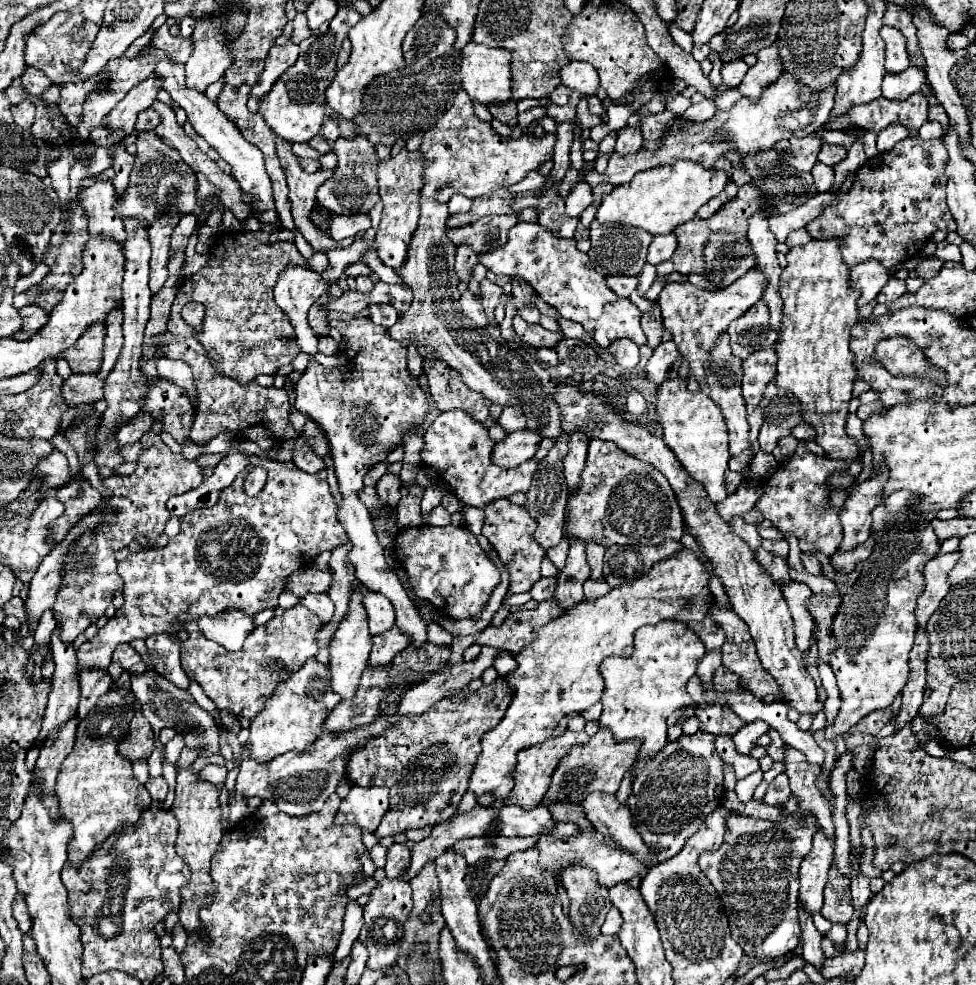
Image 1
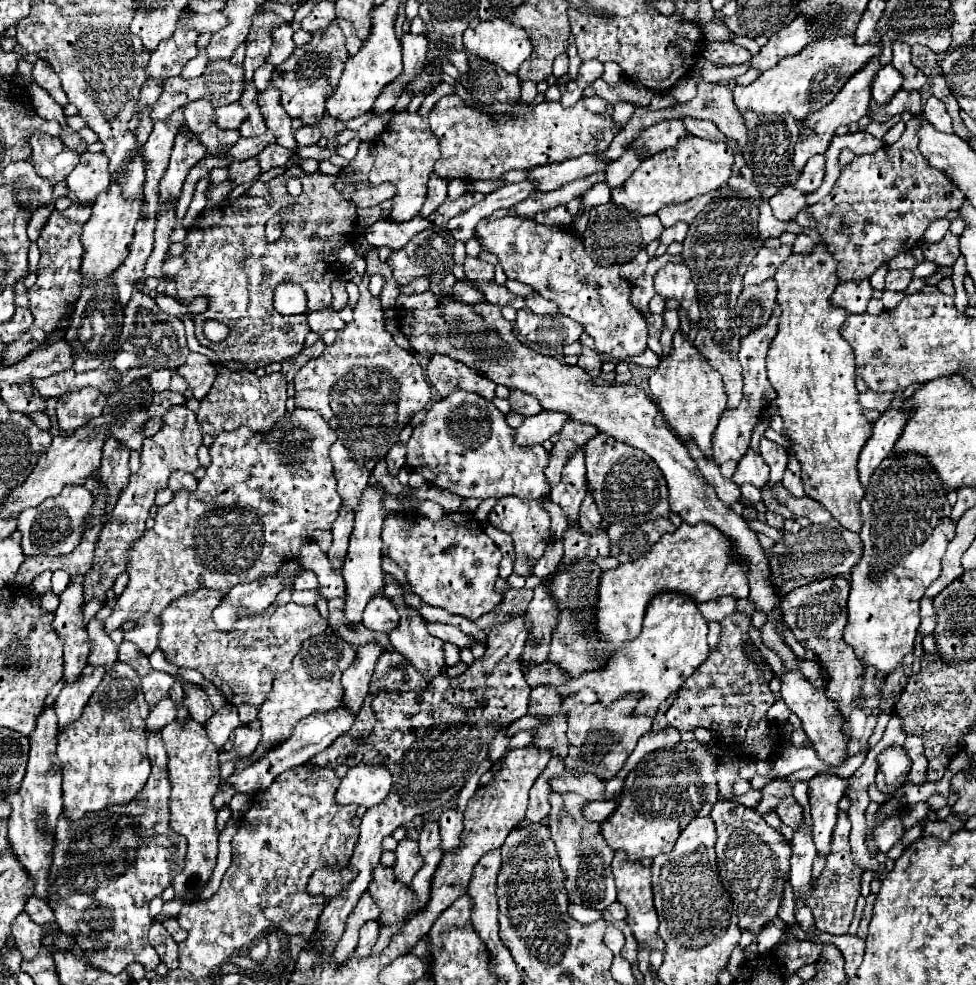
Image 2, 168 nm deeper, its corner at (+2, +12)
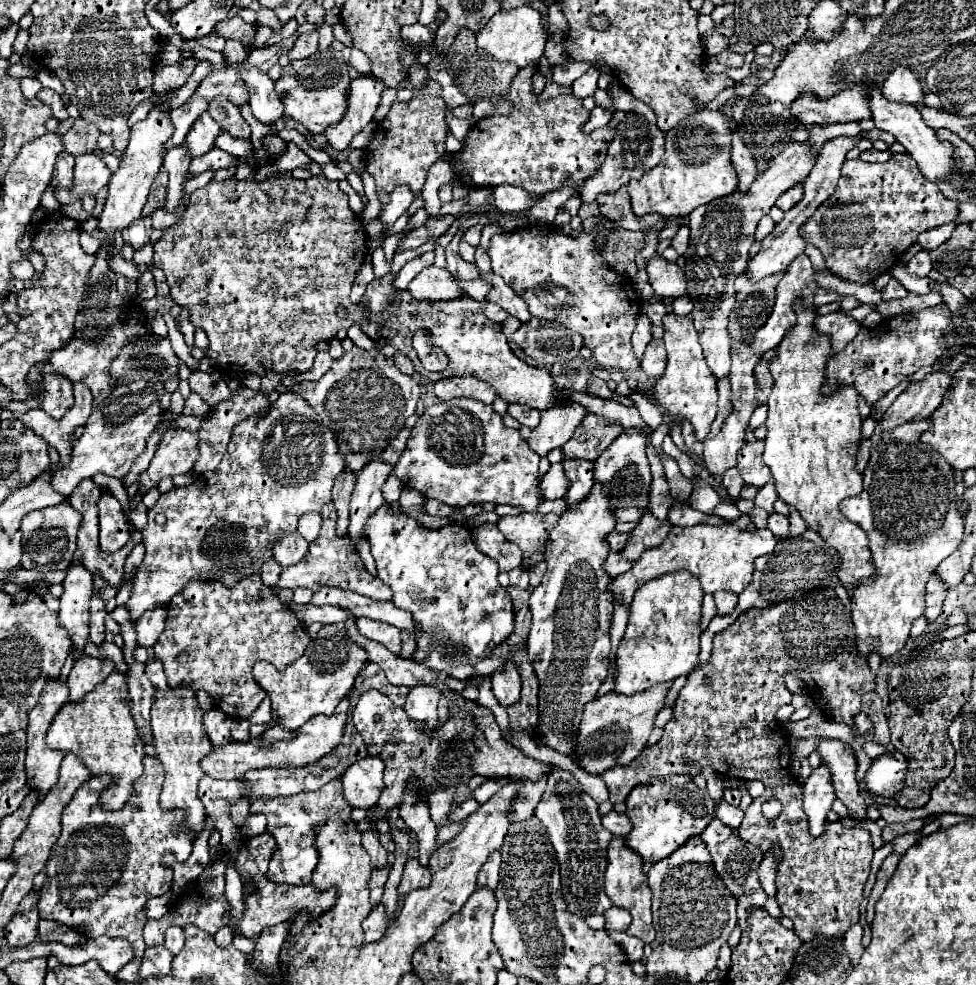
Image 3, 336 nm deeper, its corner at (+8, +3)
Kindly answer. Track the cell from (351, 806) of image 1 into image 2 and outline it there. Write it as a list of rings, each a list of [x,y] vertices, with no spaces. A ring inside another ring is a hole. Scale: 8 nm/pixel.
[[[356,764],[348,770],[336,790],[338,804],[358,804],[358,806],[376,806],[380,804],[392,786],[392,774],[386,766]]]

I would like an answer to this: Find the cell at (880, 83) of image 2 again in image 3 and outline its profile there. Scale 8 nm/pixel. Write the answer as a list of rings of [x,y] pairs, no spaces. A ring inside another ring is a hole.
[[[860,85],[856,89],[840,91],[838,95],[830,97],[828,101],[818,101],[812,93],[800,95],[790,107],[790,113],[804,125],[812,123],[846,123],[846,121],[858,121],[868,119],[868,91],[872,91],[876,85]]]

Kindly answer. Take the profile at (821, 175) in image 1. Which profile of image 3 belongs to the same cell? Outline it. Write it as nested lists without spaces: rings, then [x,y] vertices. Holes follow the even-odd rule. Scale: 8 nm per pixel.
[[[798,183],[796,187],[792,187],[784,195],[780,195],[780,199],[776,201],[776,207],[780,207],[782,211],[788,211],[802,199],[802,195],[804,195],[804,187],[802,187],[802,183]]]

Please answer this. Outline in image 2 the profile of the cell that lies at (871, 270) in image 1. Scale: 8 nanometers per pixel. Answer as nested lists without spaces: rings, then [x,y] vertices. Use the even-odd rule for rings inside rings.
[[[840,282],[836,292],[830,298],[830,304],[844,308],[848,314],[864,314],[872,298],[870,282]]]

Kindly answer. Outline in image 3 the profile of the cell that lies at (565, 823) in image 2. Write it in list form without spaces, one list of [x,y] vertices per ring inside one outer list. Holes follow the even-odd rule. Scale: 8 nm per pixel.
[[[556,767],[556,771],[552,771],[552,775],[548,777],[548,787],[534,815],[542,821],[554,845],[560,863],[562,895],[568,905],[568,911],[574,915],[590,917],[610,909],[612,901],[604,891],[604,871],[608,863],[608,845],[614,835],[610,831],[604,831],[598,803],[582,791],[570,771]]]

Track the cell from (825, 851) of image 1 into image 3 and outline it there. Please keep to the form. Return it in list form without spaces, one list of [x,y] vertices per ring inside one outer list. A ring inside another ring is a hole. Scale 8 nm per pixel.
[[[820,765],[812,771],[812,775],[802,785],[804,789],[804,813],[810,821],[810,833],[814,837],[820,837],[826,825],[826,815],[836,799],[832,783],[830,783],[830,771],[828,767]]]

